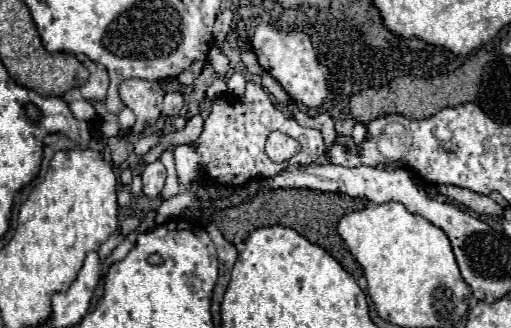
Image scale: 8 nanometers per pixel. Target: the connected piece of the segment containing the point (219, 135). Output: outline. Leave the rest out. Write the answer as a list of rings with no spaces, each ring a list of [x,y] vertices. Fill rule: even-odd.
[[[248,81],[246,85],[246,93],[244,99],[232,99],[232,97],[220,97],[212,103],[212,113],[208,115],[208,119],[204,121],[204,131],[198,137],[198,145],[194,149],[180,145],[174,149],[174,157],[176,157],[176,171],[178,171],[178,179],[182,185],[190,185],[192,181],[198,179],[198,167],[202,167],[212,179],[216,179],[218,183],[228,183],[228,185],[242,185],[254,177],[276,177],[280,171],[284,171],[284,167],[298,163],[302,167],[312,165],[318,161],[318,157],[324,155],[324,141],[322,135],[316,129],[306,129],[302,125],[296,123],[294,117],[278,111],[270,99],[268,93]],[[272,131],[282,131],[288,137],[296,139],[300,143],[300,151],[292,161],[284,161],[284,163],[272,163],[266,153],[264,153],[264,143],[268,133]]]

